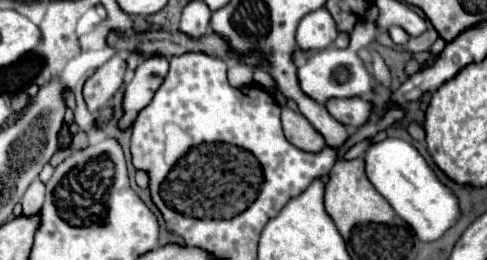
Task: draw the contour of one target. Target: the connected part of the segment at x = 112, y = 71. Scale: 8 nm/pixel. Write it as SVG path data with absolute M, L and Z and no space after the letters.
M114 55L108 63L104 63L96 73L84 83L84 101L90 113L98 113L120 89L124 81L126 63L118 55Z

